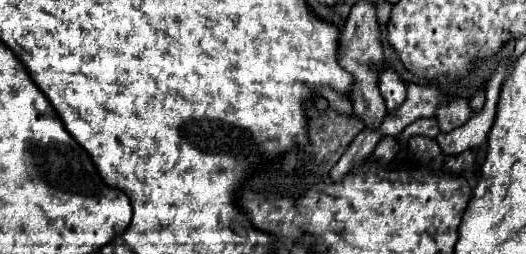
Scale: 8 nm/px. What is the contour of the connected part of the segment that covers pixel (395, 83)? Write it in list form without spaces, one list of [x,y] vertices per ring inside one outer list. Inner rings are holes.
[[[394,68],[380,70],[378,72],[378,88],[380,88],[380,94],[384,96],[388,114],[396,112],[406,96],[406,86],[404,86],[400,74]]]

